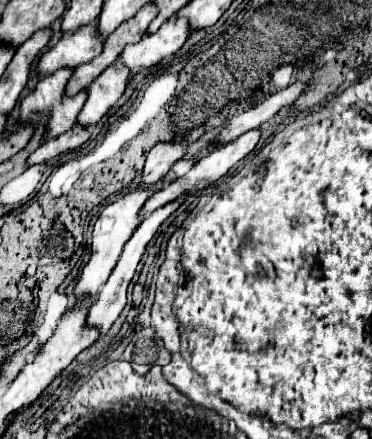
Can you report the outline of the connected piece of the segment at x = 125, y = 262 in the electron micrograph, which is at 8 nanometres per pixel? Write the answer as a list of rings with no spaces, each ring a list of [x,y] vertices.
[[[179,197],[177,201],[173,201],[173,203],[169,203],[169,205],[161,207],[161,209],[157,209],[157,211],[153,211],[153,213],[135,229],[135,233],[131,235],[131,239],[125,243],[123,253],[121,253],[121,257],[119,257],[115,269],[111,271],[107,283],[101,287],[101,291],[99,291],[99,295],[97,295],[97,299],[95,299],[95,303],[91,305],[91,309],[89,309],[89,313],[87,313],[87,325],[89,325],[89,329],[91,329],[91,327],[99,329],[99,337],[103,337],[103,335],[111,329],[111,325],[115,323],[115,319],[121,315],[121,311],[123,311],[123,307],[125,307],[125,303],[127,303],[127,287],[129,287],[129,283],[131,283],[131,279],[133,279],[133,275],[135,275],[135,269],[137,269],[137,265],[139,265],[139,261],[141,261],[141,255],[143,255],[147,243],[151,241],[153,233],[157,233],[159,225],[161,225],[183,201],[185,201],[185,197]]]

